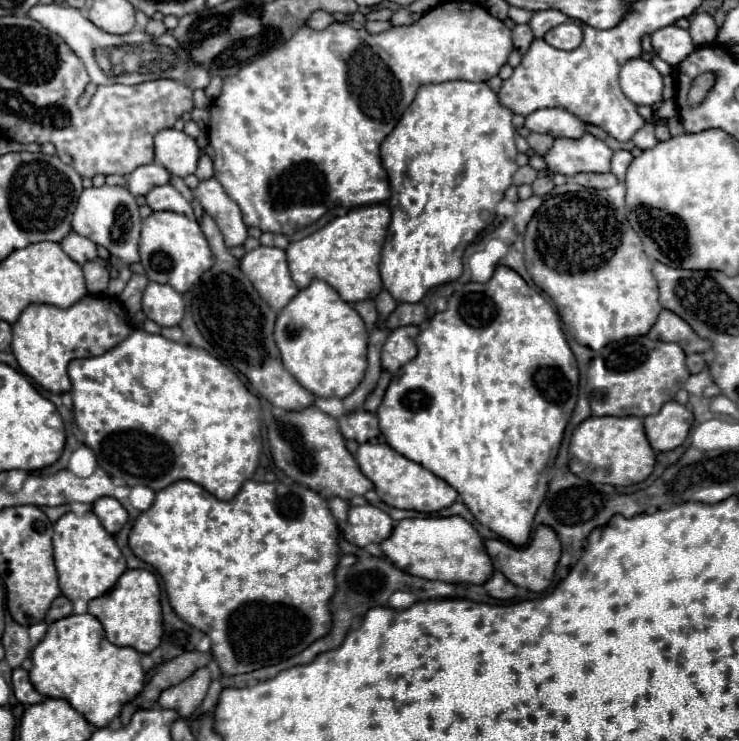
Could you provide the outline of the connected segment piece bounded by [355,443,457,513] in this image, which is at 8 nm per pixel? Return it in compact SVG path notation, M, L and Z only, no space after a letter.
M363 443L359 445L355 459L359 463L361 473L373 481L377 495L383 503L399 509L413 509L421 513L433 513L449 507L457 499L457 491L449 487L443 479L421 467L419 463L413 463L411 459L399 455L393 451L387 443Z

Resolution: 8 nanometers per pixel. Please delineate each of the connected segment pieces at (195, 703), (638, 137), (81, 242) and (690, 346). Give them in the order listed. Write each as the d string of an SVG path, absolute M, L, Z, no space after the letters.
M207 667L197 669L191 677L187 677L185 681L165 689L159 695L157 705L163 709L175 709L179 711L181 717L191 717L193 711L199 707L199 703L203 701L207 687L211 683L211 673Z
M645 123L645 127L639 129L639 131L633 135L633 143L635 143L639 149L651 149L651 147L655 147L659 141L655 139L653 129L655 129L653 123Z
M71 231L71 233L61 241L61 247L63 247L63 251L65 251L73 261L77 261L79 265L83 265L83 263L87 263L87 261L91 261L91 259L97 257L97 245L95 245L93 241L89 241L89 239L77 235L75 231Z
M663 309L659 313L659 319L649 329L647 337L657 339L657 341L673 341L687 355L689 353L703 353L711 347L709 339L701 339L693 331L693 327L689 327L689 323L685 323L685 319L681 319L679 315L673 315L673 311L669 311L669 309Z

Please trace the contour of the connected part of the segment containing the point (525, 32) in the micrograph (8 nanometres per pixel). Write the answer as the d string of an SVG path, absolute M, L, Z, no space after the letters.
M517 25L513 29L513 45L519 53L525 53L533 41L533 31L529 25Z

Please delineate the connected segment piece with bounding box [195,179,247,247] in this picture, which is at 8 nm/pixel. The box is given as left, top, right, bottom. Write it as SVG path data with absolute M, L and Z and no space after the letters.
M217 179L201 181L199 187L195 189L195 195L201 201L203 209L219 225L219 229L225 237L225 245L227 247L243 245L243 241L247 239L247 227L241 219L241 211L237 207L237 203L233 203L233 199L229 199L229 195L225 195L221 183L217 183Z

